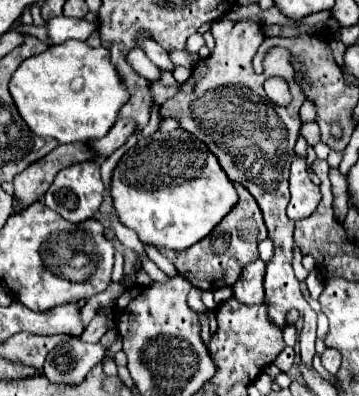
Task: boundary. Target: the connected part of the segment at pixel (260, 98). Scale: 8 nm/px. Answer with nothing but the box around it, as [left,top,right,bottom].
[160,16,310,324]

